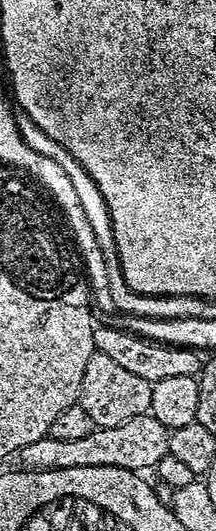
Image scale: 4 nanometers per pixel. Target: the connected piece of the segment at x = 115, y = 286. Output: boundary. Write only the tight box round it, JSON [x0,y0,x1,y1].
[17,113,196,319]

